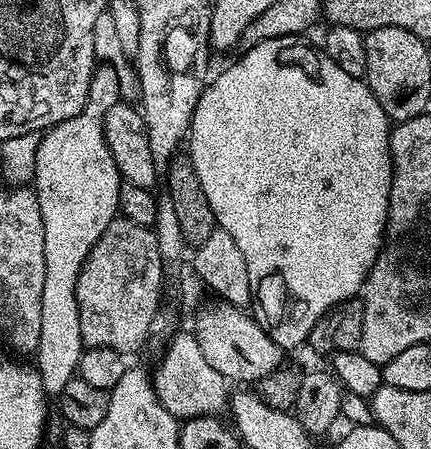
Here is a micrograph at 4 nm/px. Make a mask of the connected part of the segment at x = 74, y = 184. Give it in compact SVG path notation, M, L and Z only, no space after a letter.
M108 103L107 105L85 105L79 113L74 116L71 121L62 121L58 125L52 125L49 129L45 130L42 142L39 145L39 149L36 151L34 176L32 178L32 188L35 195L38 196L38 202L40 203L40 219L44 219L44 288L41 296L40 307L40 342L37 343L37 347L34 352L35 368L38 370L38 374L41 377L41 385L44 387L47 396L57 397L62 393L67 383L77 374L79 360L82 357L83 344L82 336L80 335L80 323L79 323L79 305L76 303L75 287L76 279L79 277L79 273L82 270L83 264L88 259L88 255L92 251L92 247L96 243L96 239L100 239L100 235L104 235L104 231L108 227L108 223L112 223L114 218L119 216L118 200L120 199L120 187L124 184L121 173L118 172L118 164L116 159L112 159L112 151L108 147L106 142L106 136L104 135L104 127L102 126L102 120L106 118L106 113L111 109L114 104Z

